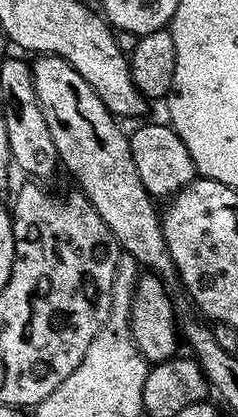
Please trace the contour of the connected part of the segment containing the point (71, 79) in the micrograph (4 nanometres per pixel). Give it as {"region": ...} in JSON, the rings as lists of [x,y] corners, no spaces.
{"region":[[[43,54],[34,57],[31,65],[35,96],[39,100],[39,108],[43,108],[43,120],[47,120],[47,129],[51,132],[51,140],[55,140],[57,156],[63,170],[77,181],[74,182],[76,189],[85,194],[87,200],[91,200],[95,212],[103,216],[103,224],[111,228],[122,251],[130,253],[148,273],[157,275],[166,287],[176,287],[179,282],[177,269],[163,236],[161,216],[158,207],[153,207],[155,202],[147,188],[143,188],[143,180],[139,180],[139,168],[135,168],[126,131],[121,131],[122,123],[107,109],[103,100],[99,100],[95,88],[91,88],[91,84],[87,84],[87,80],[83,80],[83,76],[79,76],[79,72],[75,72],[75,68],[67,64],[67,60],[54,54]]]}

